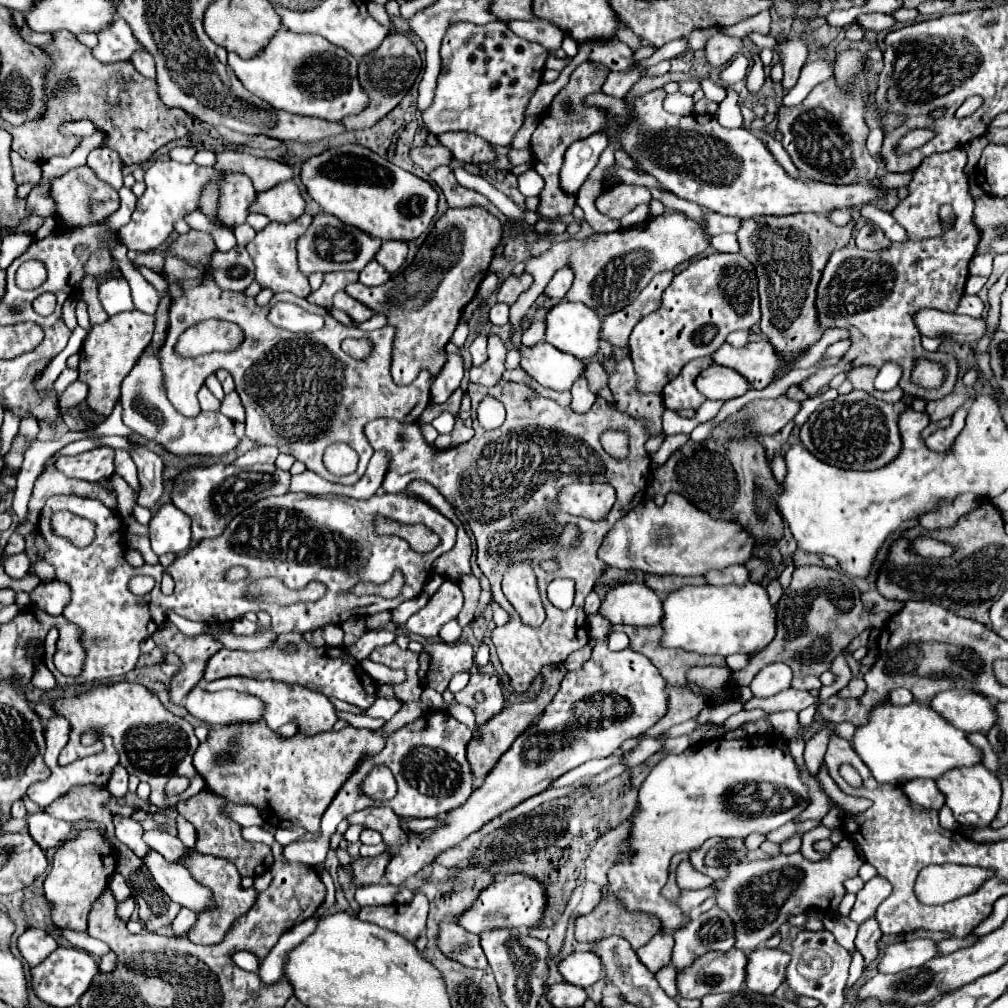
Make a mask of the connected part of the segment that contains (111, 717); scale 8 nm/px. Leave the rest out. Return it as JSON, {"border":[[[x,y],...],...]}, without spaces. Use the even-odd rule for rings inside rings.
{"border":[[[131,682],[95,684],[79,696],[51,700],[51,708],[71,724],[69,742],[59,756],[61,766],[77,760],[77,756],[89,756],[97,752],[99,744],[85,748],[81,746],[79,738],[83,730],[91,726],[101,726],[101,728],[107,728],[107,734],[113,738],[113,746],[119,752],[121,766],[127,768],[129,774],[135,774],[139,780],[149,782],[151,786],[149,800],[153,804],[157,806],[175,804],[183,798],[195,796],[203,788],[203,778],[197,774],[197,770],[191,764],[191,756],[195,754],[195,748],[199,746],[199,740],[193,734],[193,726],[187,720],[173,716],[169,710],[165,710],[163,704],[157,700],[157,696],[151,694],[145,686],[131,684]],[[169,776],[187,776],[189,788],[181,794],[167,796],[165,784]]]}

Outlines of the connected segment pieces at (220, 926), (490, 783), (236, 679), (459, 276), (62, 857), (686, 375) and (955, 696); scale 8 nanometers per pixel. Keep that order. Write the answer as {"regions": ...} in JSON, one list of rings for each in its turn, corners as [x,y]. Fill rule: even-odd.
{"regions":[[[[187,850],[187,856],[183,856],[183,866],[187,866],[187,870],[191,872],[191,876],[213,890],[213,896],[215,896],[215,902],[217,902],[217,908],[211,910],[211,912],[205,912],[205,914],[199,914],[197,916],[197,922],[193,926],[193,930],[187,934],[193,942],[197,944],[203,944],[203,946],[213,946],[213,944],[219,944],[227,930],[231,928],[233,920],[237,916],[241,916],[243,912],[247,912],[247,908],[251,908],[251,904],[255,902],[257,898],[257,892],[253,888],[243,888],[241,886],[241,876],[239,872],[235,870],[235,864],[225,860],[225,858],[217,858],[217,856],[205,856],[205,854],[199,854],[197,850]]],[[[601,614],[589,616],[587,622],[589,636],[599,640],[591,658],[579,670],[565,674],[559,692],[545,708],[539,722],[527,728],[527,732],[523,732],[513,742],[513,746],[501,756],[497,766],[463,806],[453,808],[443,818],[439,818],[443,820],[443,826],[435,826],[423,834],[411,834],[407,838],[401,850],[391,858],[385,872],[393,886],[401,886],[405,878],[435,862],[443,848],[453,848],[459,844],[459,840],[463,840],[463,836],[477,832],[493,818],[547,790],[553,780],[573,770],[575,766],[581,766],[593,758],[611,756],[625,740],[643,736],[667,714],[667,682],[663,676],[659,676],[659,670],[651,664],[651,660],[633,650],[611,652],[605,640],[611,624]]],[[[227,676],[223,680],[207,682],[205,688],[209,692],[231,688],[231,690],[237,690],[237,692],[259,696],[259,700],[263,700],[263,720],[267,722],[267,726],[271,730],[277,730],[281,724],[287,724],[291,720],[297,720],[301,732],[317,734],[317,732],[331,730],[333,724],[337,722],[335,708],[329,702],[329,698],[319,694],[319,692],[311,692],[309,688],[299,688],[299,684],[291,686],[291,684],[283,684],[283,682],[275,682],[275,680],[251,680],[251,678],[243,678],[243,676]]],[[[467,206],[447,210],[427,234],[425,242],[417,250],[413,262],[389,278],[383,286],[369,288],[361,282],[347,284],[345,292],[371,308],[387,316],[387,324],[397,330],[393,344],[391,374],[395,384],[411,384],[417,374],[425,370],[441,370],[445,354],[437,356],[461,318],[461,310],[469,304],[489,270],[493,248],[503,236],[503,224],[497,216],[481,206]]],[[[91,828],[79,830],[75,838],[59,844],[51,862],[51,870],[43,882],[45,900],[53,906],[51,918],[55,926],[87,932],[87,916],[91,912],[91,906],[109,888],[109,880],[115,874],[115,866],[117,866],[117,852],[107,842],[107,838],[97,830],[91,830]],[[107,854],[113,856],[113,868],[105,868],[103,864],[103,858]]],[[[695,358],[691,360],[683,372],[669,382],[669,386],[665,386],[663,390],[663,404],[669,410],[681,410],[681,408],[695,408],[701,406],[705,402],[705,396],[697,392],[695,388],[695,378],[701,370],[705,370],[711,364],[711,358]]],[[[947,690],[933,696],[931,708],[939,712],[945,720],[951,720],[955,728],[963,728],[965,732],[987,732],[993,722],[993,702],[971,690]]]]}

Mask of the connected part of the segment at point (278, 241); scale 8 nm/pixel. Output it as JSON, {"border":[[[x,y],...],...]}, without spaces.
{"border":[[[303,214],[299,220],[293,220],[289,224],[269,222],[267,228],[257,232],[253,242],[247,244],[247,252],[251,254],[251,258],[257,266],[255,280],[263,288],[271,288],[273,292],[293,292],[301,298],[305,298],[311,292],[307,278],[297,268],[297,254],[295,254],[295,240],[307,230],[309,224],[311,224],[311,216],[307,216],[307,214]]]}

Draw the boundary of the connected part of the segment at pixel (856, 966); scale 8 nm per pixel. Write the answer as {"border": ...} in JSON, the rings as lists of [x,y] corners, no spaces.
{"border":[[[859,952],[853,954],[853,960],[851,960],[851,968],[849,968],[849,980],[847,980],[847,988],[853,988],[855,982],[861,978],[863,974],[863,956]]]}

